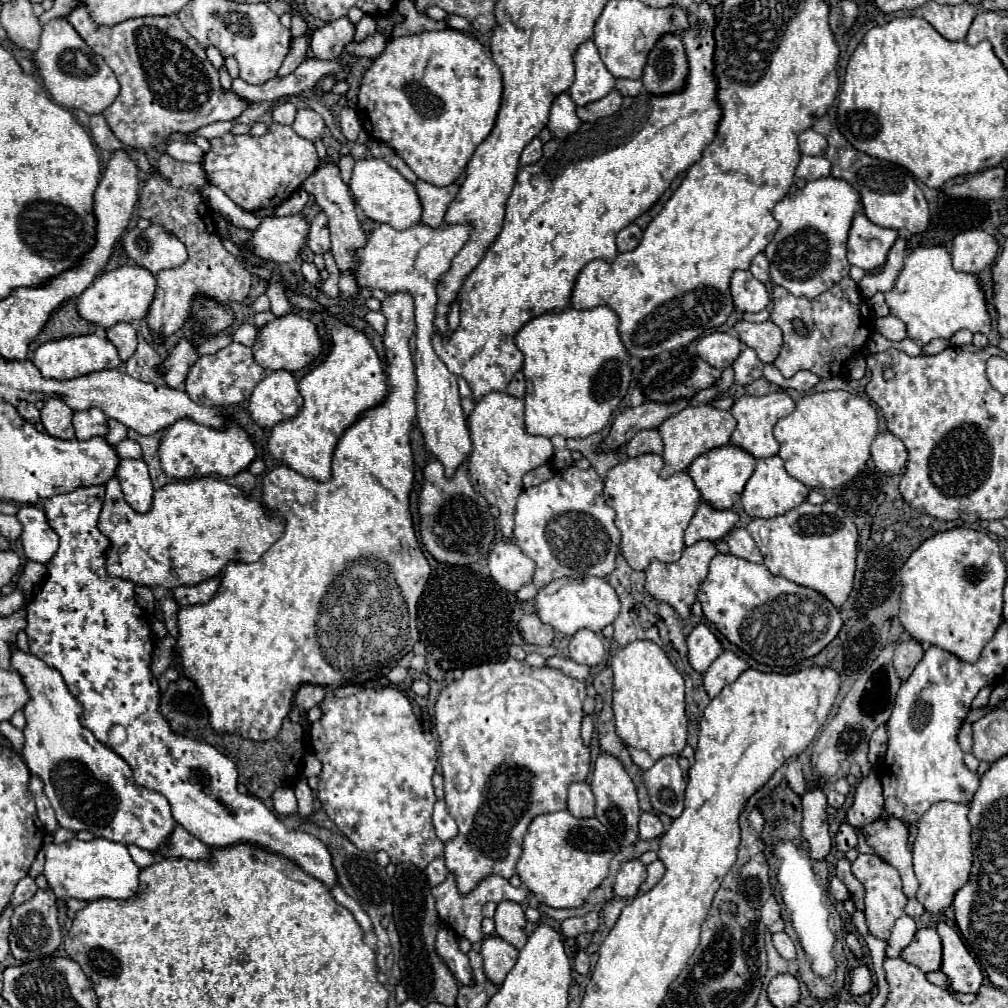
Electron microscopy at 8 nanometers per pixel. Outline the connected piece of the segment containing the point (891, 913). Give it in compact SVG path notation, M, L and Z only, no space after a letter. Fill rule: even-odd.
M858 855L852 863L852 873L858 881L862 881L862 885L866 885L864 901L872 897L882 901L882 921L896 921L904 915L904 905L908 899L902 893L900 875L892 865L880 863L872 855ZM888 903L892 907L884 907Z

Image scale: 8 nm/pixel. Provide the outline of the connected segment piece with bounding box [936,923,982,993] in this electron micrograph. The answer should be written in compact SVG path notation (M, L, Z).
M946 923L936 925L938 935L942 937L942 973L948 975L954 991L976 993L982 985L982 971L972 955L966 951L960 935Z

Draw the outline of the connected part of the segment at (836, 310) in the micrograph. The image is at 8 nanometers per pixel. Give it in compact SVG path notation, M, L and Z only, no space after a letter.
M844 277L838 285L816 299L792 297L784 287L774 285L770 321L774 321L784 335L784 343L774 365L786 379L800 369L808 369L824 379L840 375L850 355L854 355L872 333L868 317L868 305L850 277Z

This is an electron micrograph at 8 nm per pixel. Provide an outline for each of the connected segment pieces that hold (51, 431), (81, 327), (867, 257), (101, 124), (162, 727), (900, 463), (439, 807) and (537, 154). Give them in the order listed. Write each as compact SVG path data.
M48 399L40 411L40 421L50 437L74 439L72 415L74 411L62 399Z
M66 301L48 319L44 329L36 337L36 343L46 343L52 339L64 339L64 337L72 337L72 335L86 335L86 333L94 333L94 331L96 331L96 325L80 319L80 315L76 313L74 301Z
M856 213L848 235L848 263L864 271L884 265L888 249L898 239L898 231L872 223L864 213Z
M92 115L92 117L90 117L90 131L92 131L92 137L94 137L94 141L96 141L96 145L98 145L100 149L106 149L106 151L110 151L110 153L114 153L114 151L128 151L128 147L124 147L124 145L114 137L114 133L110 131L110 127L108 127L108 123L104 121L102 115Z
M96 485L96 487L78 487L76 491L70 491L70 493L64 493L64 495L54 495L52 499L46 499L44 501L44 513L46 513L46 519L48 519L48 525L56 531L56 535L60 537L60 547L56 551L56 555L48 561L48 577L44 581L44 585L40 587L40 591L34 595L34 599L28 603L26 611L28 611L28 627L26 627L26 635L28 635L28 643L30 643L30 653L36 655L38 659L42 659L48 667L60 671L60 675L64 677L64 683L68 687L68 691L80 701L82 709L84 709L84 727L90 729L94 733L94 737L108 745L108 731L112 725L122 725L126 731L128 731L128 739L122 743L122 745L112 745L112 749L130 765L130 769L134 771L134 779L138 785L150 789L150 791L156 791L160 795L164 795L172 807L172 817L178 825L182 825L190 835L196 835L196 839L200 839L202 843L208 843L208 847L228 847L232 843L256 843L256 845L262 845L274 853L280 853L292 861L296 861L306 873L310 873L312 877L320 879L326 887L336 887L338 885L338 879L336 879L336 869L332 867L332 855L328 855L328 847L312 833L306 833L306 831L300 831L300 829L288 829L274 813L270 813L266 809L266 805L252 797L252 795L242 795L238 791L238 773L236 773L236 765L224 757L222 753L218 753L212 745L208 743L200 743L200 741L194 741L194 739L188 739L184 735L176 735L170 727L168 727L168 721L164 719L164 715L160 715L160 687L158 687L158 681L150 669L150 657L152 657L152 635L150 635L150 625L142 613L142 609L136 605L134 601L134 583L132 581L124 581L124 579L114 579L106 573L106 559L104 559L104 553L108 549L108 539L98 531L96 523L98 523L98 517L100 517L100 511L102 511L102 505L104 505L104 485Z
M890 431L878 433L878 437L872 443L872 459L882 473L898 475L908 463L908 449Z
M438 801L434 807L434 815L432 815L432 823L436 829L436 835L450 835L450 833L458 833L456 821L452 819L452 815L446 809L444 801Z
M536 137L536 139L532 139L532 141L524 147L524 151L522 151L522 155L520 155L520 165L522 165L522 167L532 165L532 163L536 163L540 157L542 157L542 141Z

